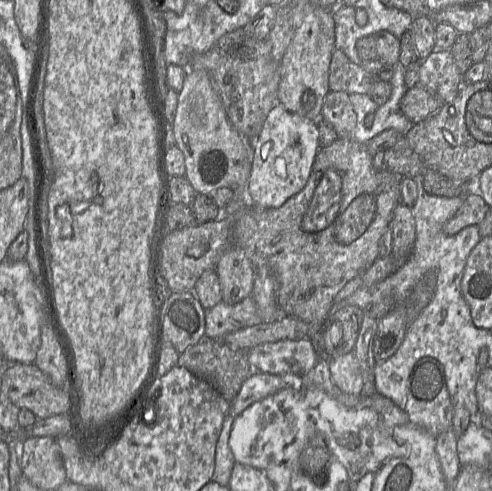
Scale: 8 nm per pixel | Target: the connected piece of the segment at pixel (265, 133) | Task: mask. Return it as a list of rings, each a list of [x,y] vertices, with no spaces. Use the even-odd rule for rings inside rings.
[[[281,104],[268,114],[253,143],[253,159],[248,181],[249,204],[278,208],[307,183],[320,149],[317,121],[287,111]]]

